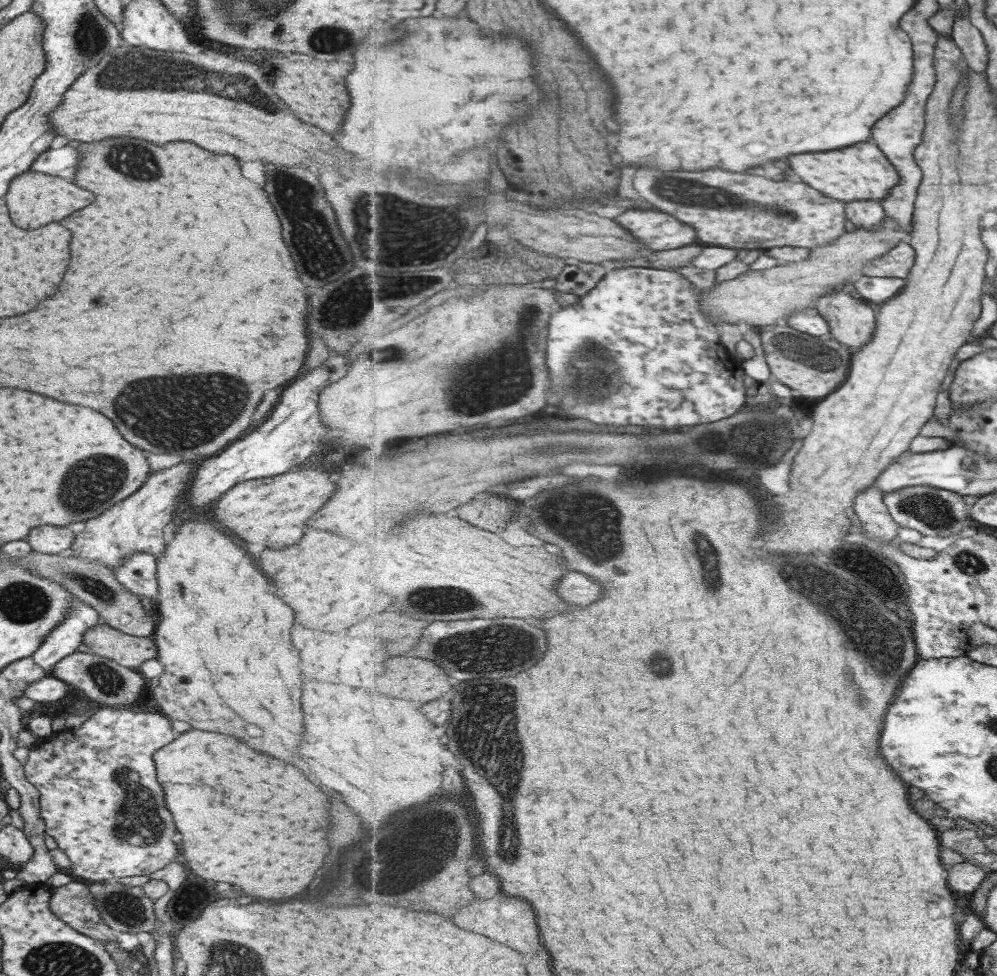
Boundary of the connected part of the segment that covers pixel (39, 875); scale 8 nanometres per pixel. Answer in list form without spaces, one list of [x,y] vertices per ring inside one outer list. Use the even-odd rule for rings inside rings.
[[[34,834],[28,838],[28,841],[32,846],[33,854],[27,862],[19,865],[15,870],[16,878],[28,886],[44,884],[50,876],[55,874],[58,867],[53,863],[52,856],[43,844],[42,835]]]

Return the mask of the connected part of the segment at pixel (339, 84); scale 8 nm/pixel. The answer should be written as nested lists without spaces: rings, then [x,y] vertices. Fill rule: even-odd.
[[[287,54],[279,57],[278,64],[274,63],[275,68],[269,74],[273,92],[281,102],[291,108],[291,112],[323,132],[335,132],[341,126],[341,118],[345,110],[349,108],[349,98],[347,90],[343,84],[343,76],[351,70],[351,64],[345,62],[321,62],[315,58],[309,58],[305,54]]]

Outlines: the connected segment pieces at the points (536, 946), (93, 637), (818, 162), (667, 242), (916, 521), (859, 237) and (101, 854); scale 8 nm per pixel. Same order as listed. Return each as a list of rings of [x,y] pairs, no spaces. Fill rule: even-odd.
[[[503,896],[503,898],[493,898],[493,900],[474,899],[457,914],[455,924],[465,928],[465,930],[479,932],[479,934],[493,938],[497,942],[505,942],[507,946],[513,946],[513,948],[517,948],[525,954],[531,954],[531,956],[543,950],[541,936],[539,936],[539,926],[537,926],[537,916],[533,914],[533,906],[525,900],[521,900],[521,898],[517,900],[517,898]],[[521,906],[523,906],[523,912],[521,912]]]
[[[97,623],[85,630],[80,644],[85,644],[89,653],[134,670],[144,660],[156,658],[156,648],[151,637],[129,636],[105,623]]]
[[[873,140],[848,146],[844,149],[833,150],[833,152],[795,154],[789,160],[791,160],[793,172],[805,184],[809,184],[828,197],[846,203],[864,200],[882,202],[901,180],[896,166],[879,148],[878,143]]]
[[[654,207],[629,209],[623,216],[619,215],[615,222],[629,229],[634,237],[639,236],[640,241],[653,248],[653,251],[683,248],[699,241],[693,226]]]
[[[905,487],[884,495],[885,504],[891,516],[901,525],[917,530],[923,536],[947,538],[953,535],[965,535],[971,532],[971,505],[968,497],[942,488]]]
[[[885,217],[880,229],[864,229],[855,226],[851,232],[827,245],[810,249],[804,261],[777,265],[767,270],[750,270],[727,282],[717,282],[713,290],[705,294],[705,310],[713,322],[745,326],[784,326],[785,320],[796,310],[815,306],[814,302],[830,292],[843,290],[852,285],[868,264],[884,257],[903,241],[909,241],[910,233],[900,229],[900,224],[891,217]]]
[[[101,707],[89,716],[80,725],[79,729],[70,731],[68,728],[65,728],[57,735],[50,735],[44,738],[40,744],[28,751],[27,760],[22,766],[24,777],[29,784],[32,784],[38,790],[38,811],[44,822],[44,834],[48,834],[53,838],[57,848],[62,850],[69,859],[71,865],[69,865],[68,874],[94,882],[111,882],[113,879],[127,878],[127,876],[144,878],[145,875],[150,875],[152,872],[167,866],[169,862],[173,862],[173,856],[177,854],[177,846],[171,840],[175,836],[175,828],[173,828],[171,814],[165,810],[163,792],[161,792],[161,786],[156,781],[154,762],[152,759],[152,754],[157,748],[161,748],[161,746],[165,746],[165,744],[169,744],[173,740],[171,723],[172,720],[161,713],[129,710],[128,707],[124,709]]]

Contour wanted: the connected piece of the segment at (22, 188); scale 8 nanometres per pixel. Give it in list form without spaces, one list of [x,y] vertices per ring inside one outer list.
[[[27,170],[11,180],[3,200],[9,218],[15,226],[39,228],[49,222],[59,222],[61,218],[68,217],[72,212],[87,206],[89,202],[93,202],[93,194],[89,194],[83,188],[77,188],[70,179]]]

